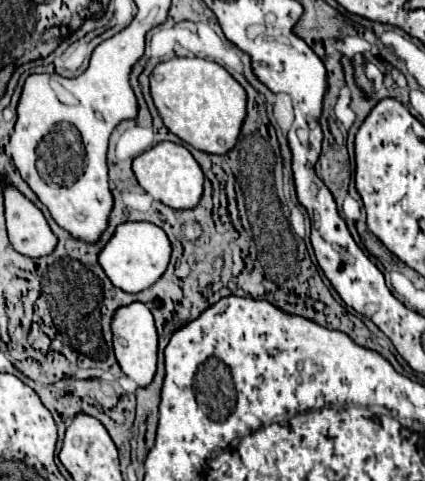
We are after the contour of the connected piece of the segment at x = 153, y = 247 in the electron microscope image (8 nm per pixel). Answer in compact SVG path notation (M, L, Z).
M121 223L111 241L99 253L99 263L105 269L111 283L127 293L139 293L149 289L167 269L171 259L171 243L165 231L153 223Z

